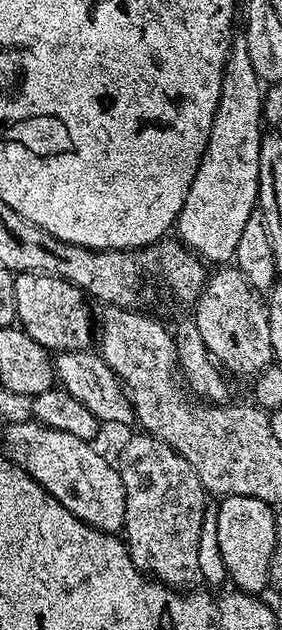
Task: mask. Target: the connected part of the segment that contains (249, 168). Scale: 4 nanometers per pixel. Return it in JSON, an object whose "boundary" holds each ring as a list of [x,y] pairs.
{"boundary":[[[242,39],[233,40],[232,47],[228,50],[228,65],[224,68],[224,82],[218,107],[214,111],[208,146],[174,226],[175,232],[180,232],[179,240],[205,262],[231,262],[236,255],[238,239],[246,228],[246,219],[257,212],[260,196],[258,155],[264,94],[260,77],[254,75],[246,43]]]}

